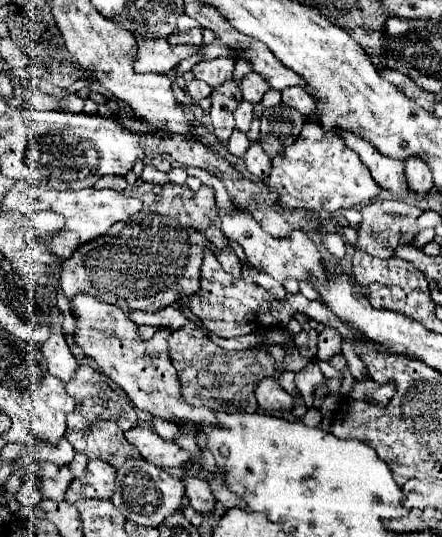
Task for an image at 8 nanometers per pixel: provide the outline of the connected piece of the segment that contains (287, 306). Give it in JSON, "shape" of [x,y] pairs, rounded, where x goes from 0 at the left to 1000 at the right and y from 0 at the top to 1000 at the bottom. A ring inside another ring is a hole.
{"shape":[[[464,464],[459,471],[459,493],[455,493],[455,546],[432,549],[432,553],[410,553],[410,564],[423,568],[464,605],[464,613],[482,616],[495,628],[536,628],[536,624],[559,624],[559,620],[577,620],[577,624],[600,624],[613,616],[613,609],[622,605],[649,605],[658,598],[658,583],[681,579],[690,583],[699,594],[731,601],[735,609],[753,609],[771,620],[776,635],[790,639],[826,639],[839,642],[853,657],[880,657],[894,661],[889,654],[876,654],[876,646],[835,635],[830,628],[821,628],[821,620],[812,620],[808,613],[794,613],[785,605],[785,598],[767,594],[735,564],[726,561],[699,561],[695,553],[686,553],[681,546],[672,549],[649,549],[649,561],[622,561],[622,553],[613,553],[613,546],[604,546],[595,534],[577,531],[568,520],[559,516],[541,516],[532,520],[527,512],[509,508],[500,490],[491,486],[491,479],[482,475],[477,464]]]}

